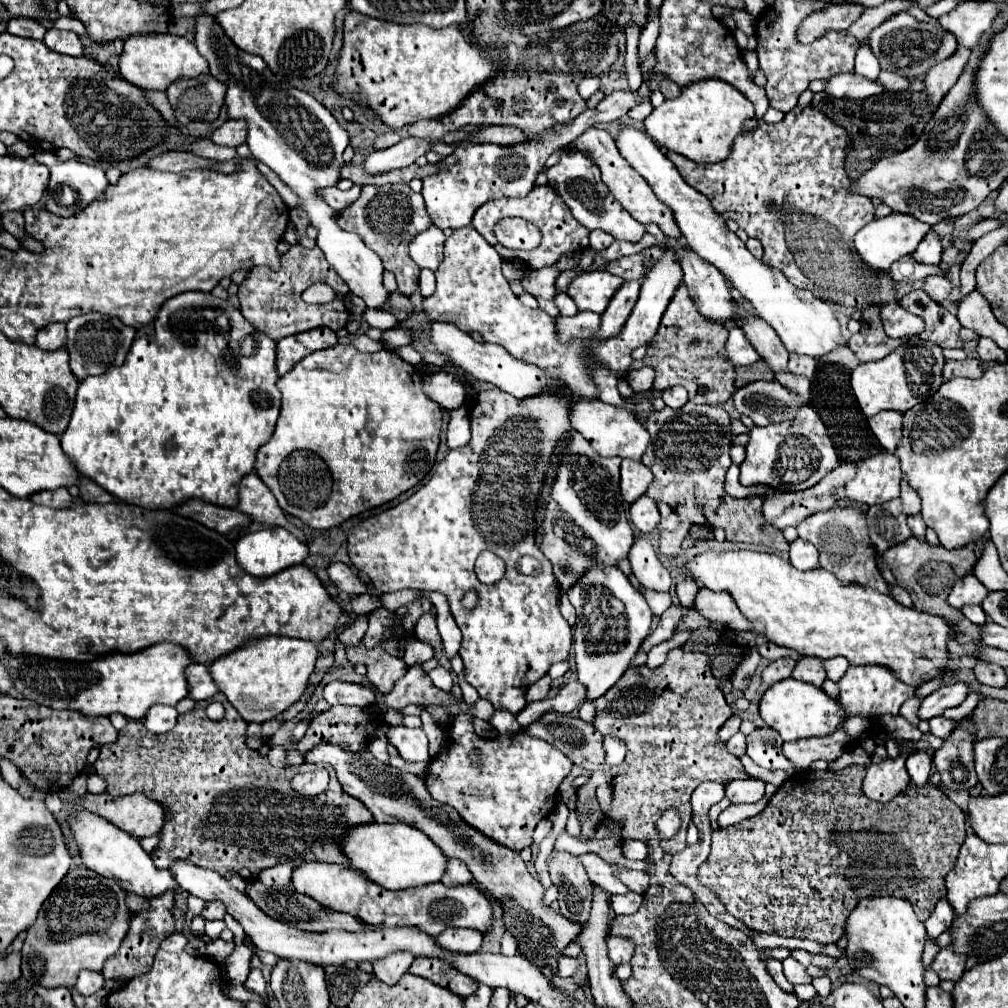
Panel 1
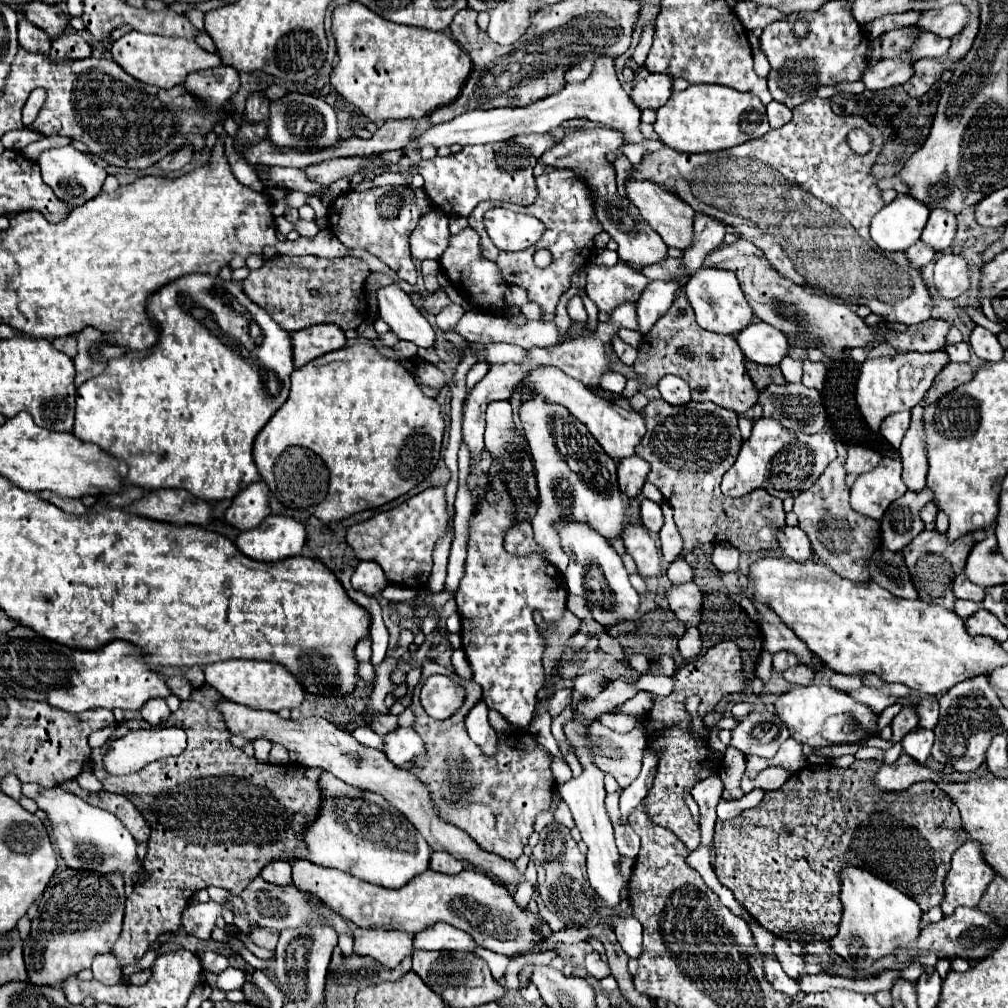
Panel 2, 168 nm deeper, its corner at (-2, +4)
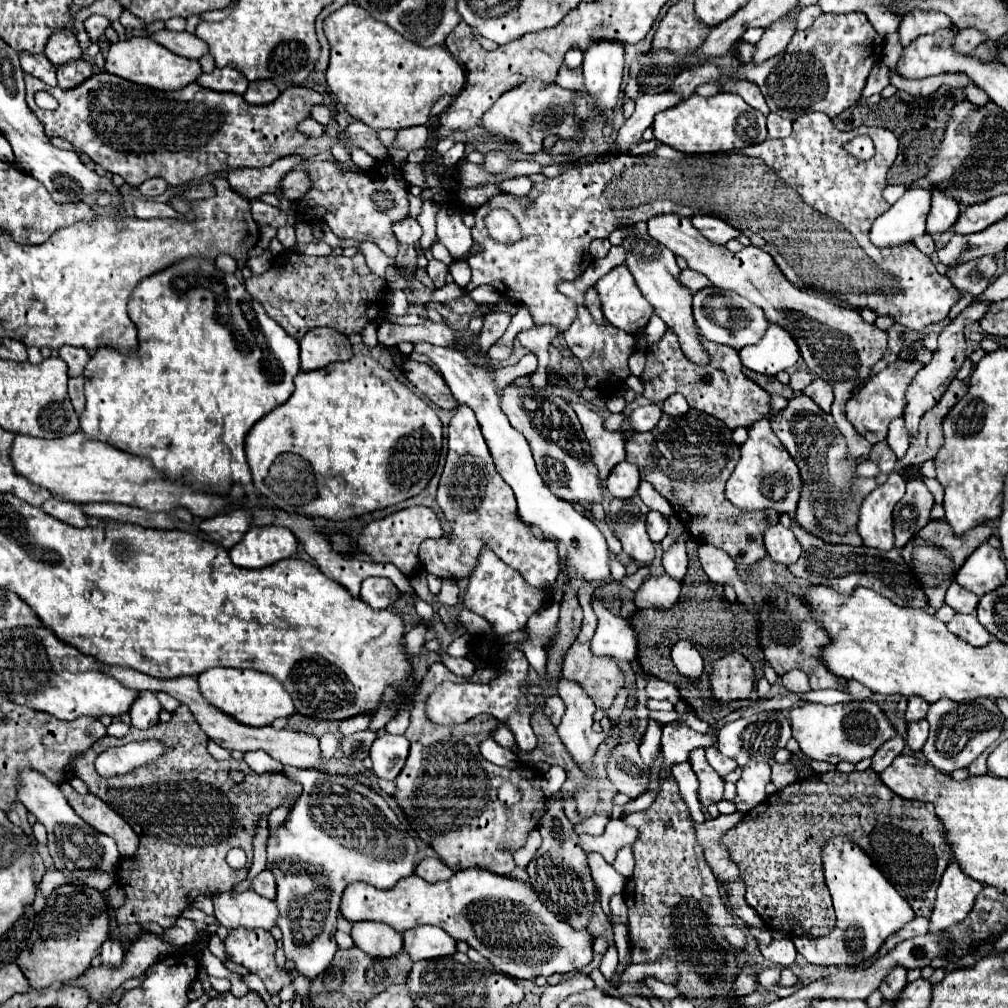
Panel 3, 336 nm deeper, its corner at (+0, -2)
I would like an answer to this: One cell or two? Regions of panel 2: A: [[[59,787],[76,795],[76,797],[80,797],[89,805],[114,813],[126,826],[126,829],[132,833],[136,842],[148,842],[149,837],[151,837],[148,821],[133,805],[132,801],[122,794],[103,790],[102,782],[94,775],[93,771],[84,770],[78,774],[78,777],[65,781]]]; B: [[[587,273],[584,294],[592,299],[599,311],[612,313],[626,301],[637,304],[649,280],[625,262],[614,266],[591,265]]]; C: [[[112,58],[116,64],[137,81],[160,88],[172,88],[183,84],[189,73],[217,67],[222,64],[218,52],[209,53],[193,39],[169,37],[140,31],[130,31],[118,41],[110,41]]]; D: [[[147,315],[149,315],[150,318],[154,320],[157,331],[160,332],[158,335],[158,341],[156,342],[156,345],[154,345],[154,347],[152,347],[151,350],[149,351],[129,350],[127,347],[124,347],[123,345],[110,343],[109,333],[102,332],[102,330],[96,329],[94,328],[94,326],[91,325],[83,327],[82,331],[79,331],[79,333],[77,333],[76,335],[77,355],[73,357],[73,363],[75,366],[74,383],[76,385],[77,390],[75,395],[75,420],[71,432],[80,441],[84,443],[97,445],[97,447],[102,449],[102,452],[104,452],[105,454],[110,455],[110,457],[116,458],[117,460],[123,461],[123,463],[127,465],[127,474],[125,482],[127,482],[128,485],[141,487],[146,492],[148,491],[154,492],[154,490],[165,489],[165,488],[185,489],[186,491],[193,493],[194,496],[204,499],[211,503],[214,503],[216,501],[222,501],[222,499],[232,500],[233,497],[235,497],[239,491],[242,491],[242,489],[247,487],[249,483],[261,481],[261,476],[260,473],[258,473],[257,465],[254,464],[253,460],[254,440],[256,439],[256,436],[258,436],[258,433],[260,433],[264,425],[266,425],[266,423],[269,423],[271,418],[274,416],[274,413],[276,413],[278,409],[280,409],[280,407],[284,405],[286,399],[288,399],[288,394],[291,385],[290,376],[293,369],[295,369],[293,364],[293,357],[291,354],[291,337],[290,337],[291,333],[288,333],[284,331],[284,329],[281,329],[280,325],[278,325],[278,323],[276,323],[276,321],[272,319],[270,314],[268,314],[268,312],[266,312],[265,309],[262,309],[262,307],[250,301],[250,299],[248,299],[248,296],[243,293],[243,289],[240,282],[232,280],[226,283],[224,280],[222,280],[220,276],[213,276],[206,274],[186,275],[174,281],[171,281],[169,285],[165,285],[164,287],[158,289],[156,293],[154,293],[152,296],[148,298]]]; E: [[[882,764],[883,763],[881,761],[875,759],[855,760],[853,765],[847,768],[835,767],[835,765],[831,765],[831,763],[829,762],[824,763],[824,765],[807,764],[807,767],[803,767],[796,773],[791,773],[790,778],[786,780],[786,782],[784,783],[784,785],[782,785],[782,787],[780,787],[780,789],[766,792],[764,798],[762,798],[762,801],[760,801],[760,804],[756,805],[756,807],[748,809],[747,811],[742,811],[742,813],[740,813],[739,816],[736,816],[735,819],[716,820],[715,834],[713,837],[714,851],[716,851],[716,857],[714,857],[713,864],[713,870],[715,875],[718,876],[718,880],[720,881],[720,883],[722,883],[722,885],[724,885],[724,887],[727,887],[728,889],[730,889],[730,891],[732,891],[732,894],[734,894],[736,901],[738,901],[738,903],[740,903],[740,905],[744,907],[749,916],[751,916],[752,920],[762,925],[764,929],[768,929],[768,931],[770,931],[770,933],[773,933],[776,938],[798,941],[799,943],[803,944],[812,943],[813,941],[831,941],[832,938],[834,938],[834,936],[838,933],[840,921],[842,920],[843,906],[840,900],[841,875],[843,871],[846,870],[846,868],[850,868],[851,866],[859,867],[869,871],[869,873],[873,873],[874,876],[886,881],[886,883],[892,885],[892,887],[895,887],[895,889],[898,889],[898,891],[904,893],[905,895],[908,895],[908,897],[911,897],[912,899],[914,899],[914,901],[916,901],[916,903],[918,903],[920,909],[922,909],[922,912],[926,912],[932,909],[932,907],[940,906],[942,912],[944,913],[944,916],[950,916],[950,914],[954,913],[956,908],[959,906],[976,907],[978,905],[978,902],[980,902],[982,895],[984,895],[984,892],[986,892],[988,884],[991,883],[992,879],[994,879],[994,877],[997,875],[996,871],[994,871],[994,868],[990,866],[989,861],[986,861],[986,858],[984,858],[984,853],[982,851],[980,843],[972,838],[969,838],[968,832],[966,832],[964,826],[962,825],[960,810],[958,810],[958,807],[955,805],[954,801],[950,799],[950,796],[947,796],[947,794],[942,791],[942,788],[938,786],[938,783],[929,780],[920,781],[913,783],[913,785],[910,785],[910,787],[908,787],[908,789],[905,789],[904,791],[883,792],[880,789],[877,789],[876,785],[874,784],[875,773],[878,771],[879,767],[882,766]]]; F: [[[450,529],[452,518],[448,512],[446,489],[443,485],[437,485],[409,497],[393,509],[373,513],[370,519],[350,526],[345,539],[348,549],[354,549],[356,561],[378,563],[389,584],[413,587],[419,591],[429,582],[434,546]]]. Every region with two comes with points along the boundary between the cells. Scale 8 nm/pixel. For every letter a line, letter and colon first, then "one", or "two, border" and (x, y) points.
A: two, border (75, 778), (85, 789), (90, 791), (102, 790)
B: one
C: one
D: two, border (128, 349), (123, 355), (112, 358), (101, 372), (87, 378), (76, 387)
E: two, border (969, 838), (951, 857), (949, 868), (943, 880), (944, 894), (939, 903), (940, 905)
F: one

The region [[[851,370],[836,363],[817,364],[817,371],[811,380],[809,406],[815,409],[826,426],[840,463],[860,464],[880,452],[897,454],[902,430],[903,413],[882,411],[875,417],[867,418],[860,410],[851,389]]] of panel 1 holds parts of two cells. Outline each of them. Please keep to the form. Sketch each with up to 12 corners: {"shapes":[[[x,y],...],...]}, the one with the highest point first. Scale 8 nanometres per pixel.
{"shapes":[[[817,364],[809,406],[840,463],[885,452],[851,389],[851,370]],[[882,411],[867,418],[885,452],[898,455],[903,413]]]}

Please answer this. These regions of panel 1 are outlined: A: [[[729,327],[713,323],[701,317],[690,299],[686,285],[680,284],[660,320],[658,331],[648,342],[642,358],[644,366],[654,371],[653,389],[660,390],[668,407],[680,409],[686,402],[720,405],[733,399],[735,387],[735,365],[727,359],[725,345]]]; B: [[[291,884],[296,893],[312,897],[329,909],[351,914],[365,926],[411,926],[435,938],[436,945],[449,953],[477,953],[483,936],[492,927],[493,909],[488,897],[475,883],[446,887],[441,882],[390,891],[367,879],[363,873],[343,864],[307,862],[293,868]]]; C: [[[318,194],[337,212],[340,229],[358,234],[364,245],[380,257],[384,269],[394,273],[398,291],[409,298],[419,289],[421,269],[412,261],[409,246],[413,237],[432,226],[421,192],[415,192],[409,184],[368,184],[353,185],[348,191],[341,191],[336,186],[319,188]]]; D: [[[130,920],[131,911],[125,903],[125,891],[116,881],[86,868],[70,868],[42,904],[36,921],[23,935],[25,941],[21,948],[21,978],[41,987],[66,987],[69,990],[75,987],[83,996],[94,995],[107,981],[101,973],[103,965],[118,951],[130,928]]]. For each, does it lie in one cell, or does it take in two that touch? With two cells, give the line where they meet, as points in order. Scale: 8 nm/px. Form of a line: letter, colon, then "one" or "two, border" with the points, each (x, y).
A: two, border (661, 391), (670, 386), (681, 384), (686, 389), (689, 401)
B: two, border (482, 936), (474, 928), (448, 927), (435, 938)
C: two, border (362, 186), (357, 197), (337, 213)
D: two, border (100, 972), (83, 969), (76, 977), (75, 986)

